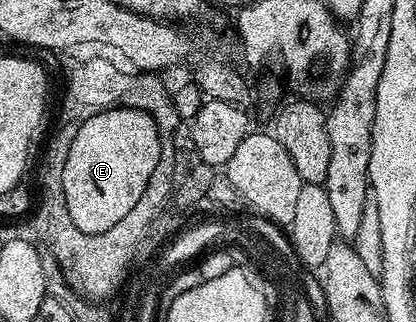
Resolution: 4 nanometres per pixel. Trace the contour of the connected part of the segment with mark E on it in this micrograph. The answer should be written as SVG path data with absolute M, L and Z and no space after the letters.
M113 108L79 126L69 137L70 149L66 161L60 164L64 174L64 202L68 202L69 212L74 212L74 221L88 228L105 222L111 224L138 200L142 184L152 178L154 156L160 155L160 140L154 140L157 133L154 119L135 108Z

